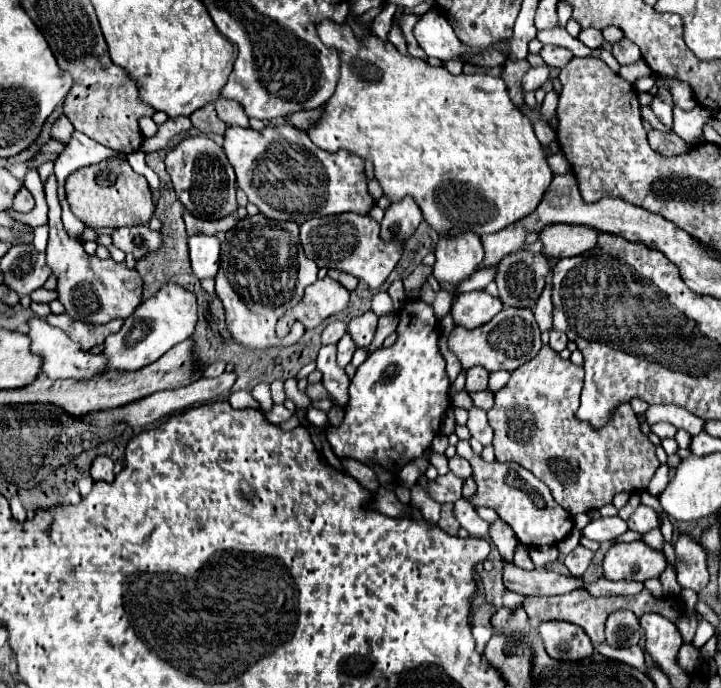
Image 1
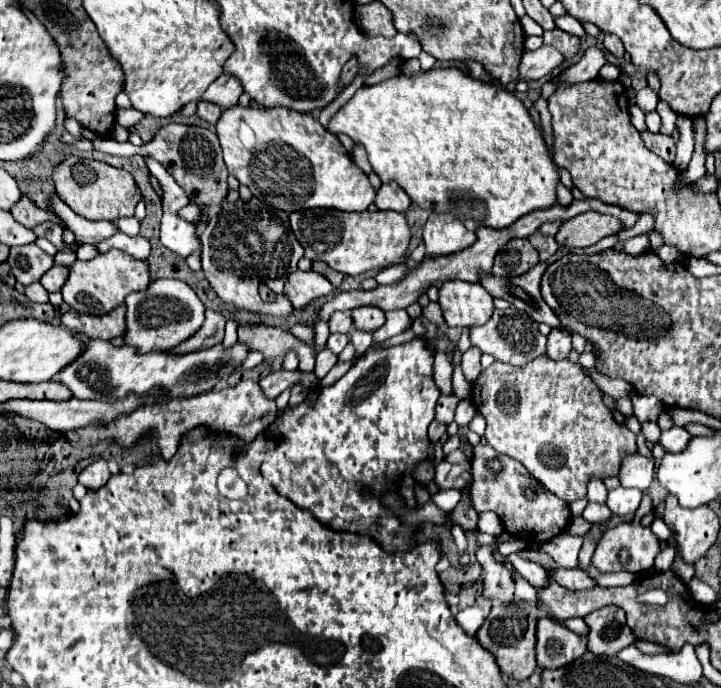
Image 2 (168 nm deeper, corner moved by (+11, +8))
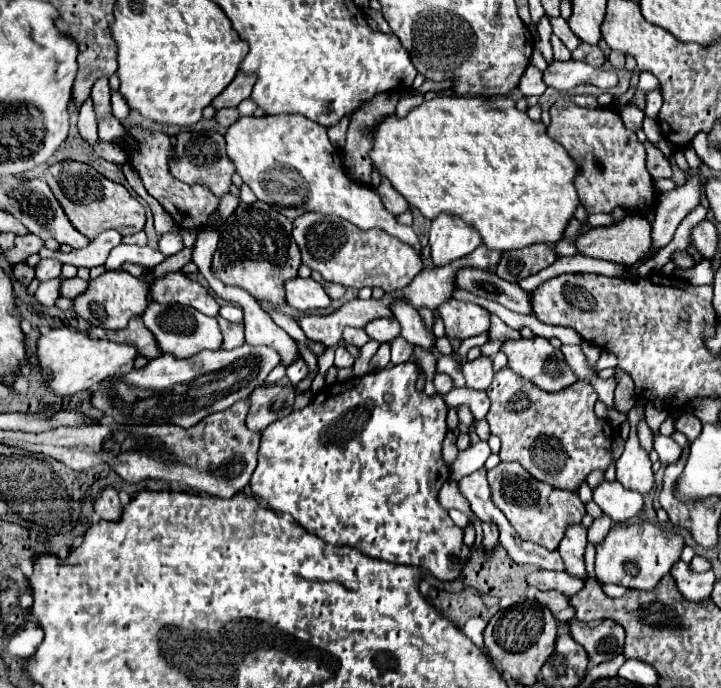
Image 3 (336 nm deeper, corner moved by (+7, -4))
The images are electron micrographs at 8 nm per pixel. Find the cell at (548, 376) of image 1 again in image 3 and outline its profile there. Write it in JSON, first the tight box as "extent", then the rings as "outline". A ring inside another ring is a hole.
{"extent":[486,368,612,490],"outline":[[[502,368],[486,392],[492,402],[486,420],[492,434],[502,440],[502,462],[516,460],[534,478],[568,490],[578,490],[592,470],[608,468],[612,440],[604,432],[604,420],[594,414],[598,394],[588,380],[580,380],[564,392],[544,392],[510,368]]]}

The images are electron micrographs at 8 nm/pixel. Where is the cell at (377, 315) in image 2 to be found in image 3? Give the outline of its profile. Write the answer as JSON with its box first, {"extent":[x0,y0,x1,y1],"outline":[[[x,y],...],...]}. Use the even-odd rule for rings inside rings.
{"extent":[366,318,400,342],"outline":[[[376,318],[366,324],[366,334],[376,342],[392,342],[400,336],[400,324],[394,318]]]}

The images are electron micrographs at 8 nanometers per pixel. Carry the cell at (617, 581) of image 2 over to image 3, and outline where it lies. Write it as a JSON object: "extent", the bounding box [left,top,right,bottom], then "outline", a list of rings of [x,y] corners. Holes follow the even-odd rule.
{"extent":[558,524,586,580],"outline":[[[570,524],[560,540],[558,552],[566,564],[566,572],[572,576],[580,576],[584,580],[584,548],[586,548],[586,528],[582,524]]]}

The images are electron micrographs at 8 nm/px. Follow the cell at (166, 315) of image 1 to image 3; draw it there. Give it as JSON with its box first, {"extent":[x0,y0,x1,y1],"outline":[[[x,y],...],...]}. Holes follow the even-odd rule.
{"extent":[142,304,222,358],"outline":[[[148,304],[142,320],[146,328],[156,336],[160,350],[180,358],[192,358],[202,350],[218,350],[222,346],[222,334],[216,318],[208,318],[194,308],[184,308],[182,304]]]}

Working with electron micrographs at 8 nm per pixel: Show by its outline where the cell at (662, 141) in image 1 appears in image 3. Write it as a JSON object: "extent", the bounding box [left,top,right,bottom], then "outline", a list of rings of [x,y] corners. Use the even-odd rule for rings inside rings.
{"extent":[644,142,672,178],"outline":[[[646,142],[644,148],[646,148],[646,168],[648,168],[650,176],[652,178],[670,178],[672,176],[672,166],[662,156],[662,152],[650,142]]]}

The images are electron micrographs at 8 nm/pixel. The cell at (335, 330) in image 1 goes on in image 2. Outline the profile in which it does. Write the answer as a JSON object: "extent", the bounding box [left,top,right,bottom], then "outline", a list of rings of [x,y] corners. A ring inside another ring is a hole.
{"extent":[328,312,352,332],"outline":[[[334,312],[332,318],[328,320],[328,328],[330,332],[350,332],[352,328],[352,316],[350,312]]]}

